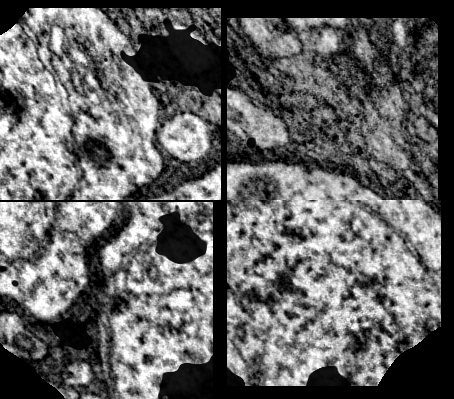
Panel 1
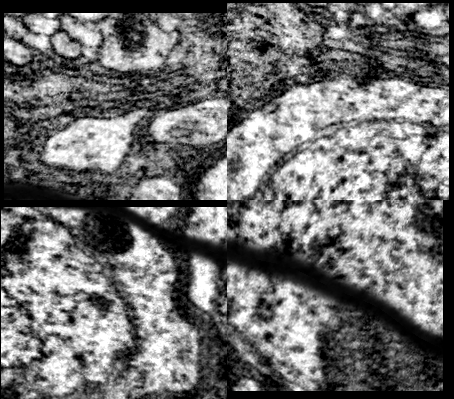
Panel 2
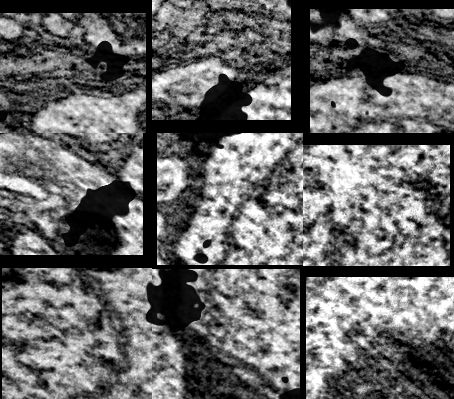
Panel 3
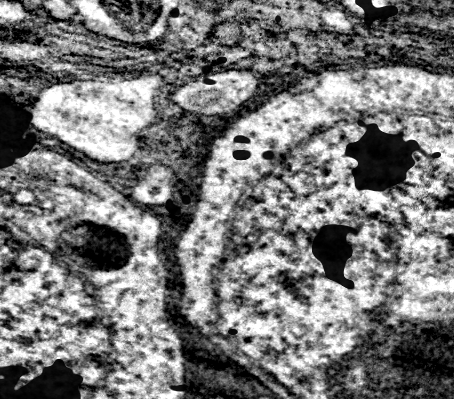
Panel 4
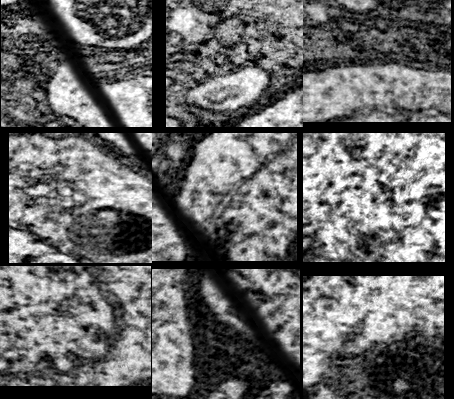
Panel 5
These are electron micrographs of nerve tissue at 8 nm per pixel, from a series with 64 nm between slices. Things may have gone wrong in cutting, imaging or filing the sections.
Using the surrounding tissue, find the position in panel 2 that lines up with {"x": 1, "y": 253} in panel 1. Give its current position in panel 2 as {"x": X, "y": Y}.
{"x": 117, "y": 367}

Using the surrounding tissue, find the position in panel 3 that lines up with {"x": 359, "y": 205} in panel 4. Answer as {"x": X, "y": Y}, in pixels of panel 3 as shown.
{"x": 355, "y": 217}

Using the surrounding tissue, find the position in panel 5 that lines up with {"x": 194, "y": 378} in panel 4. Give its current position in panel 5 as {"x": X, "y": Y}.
{"x": 207, "y": 369}

